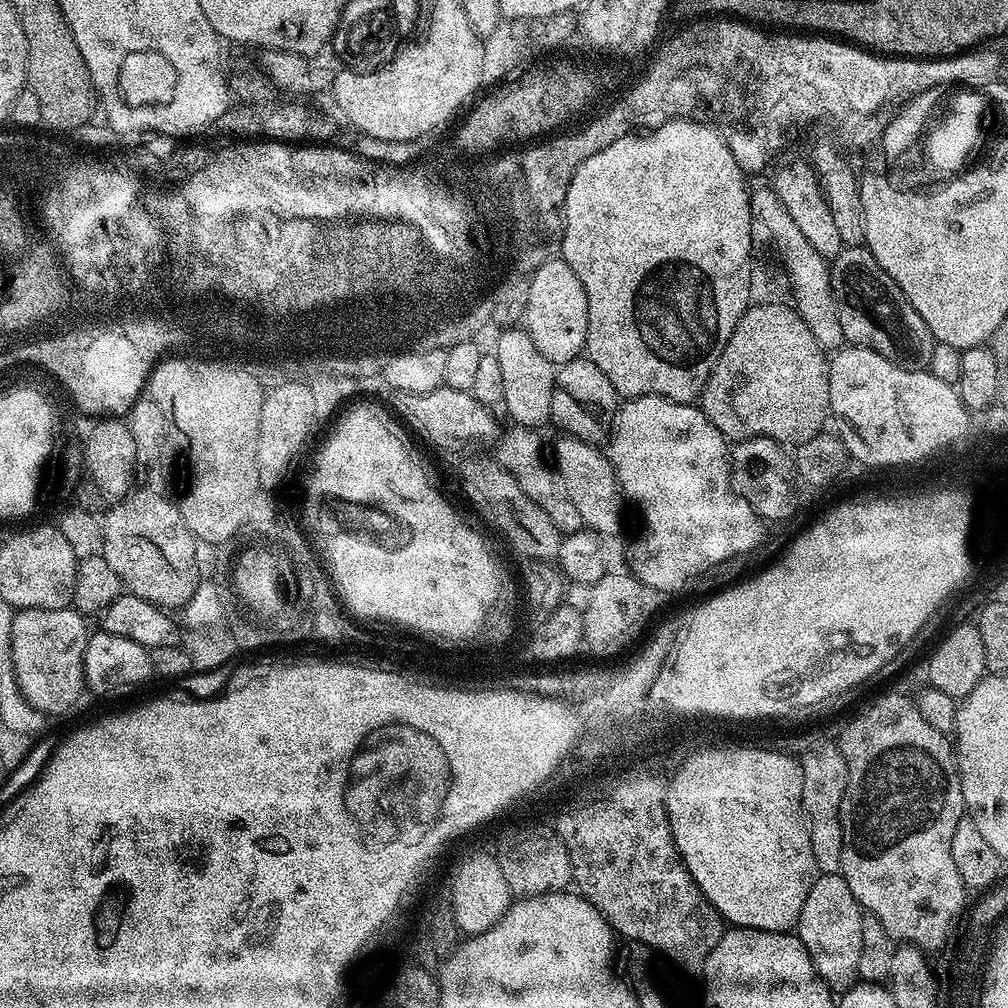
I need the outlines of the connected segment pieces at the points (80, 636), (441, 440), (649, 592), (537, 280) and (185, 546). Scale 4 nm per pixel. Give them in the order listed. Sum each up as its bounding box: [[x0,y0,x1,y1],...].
[[12,606,90,714],[394,386,497,448],[582,571,662,658],[522,258,588,366],[102,487,202,606]]

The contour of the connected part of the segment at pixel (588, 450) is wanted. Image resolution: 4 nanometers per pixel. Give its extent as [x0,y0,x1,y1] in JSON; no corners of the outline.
[556,434,626,533]

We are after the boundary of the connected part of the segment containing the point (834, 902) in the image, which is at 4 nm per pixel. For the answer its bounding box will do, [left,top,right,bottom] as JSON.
[794,874,865,993]

